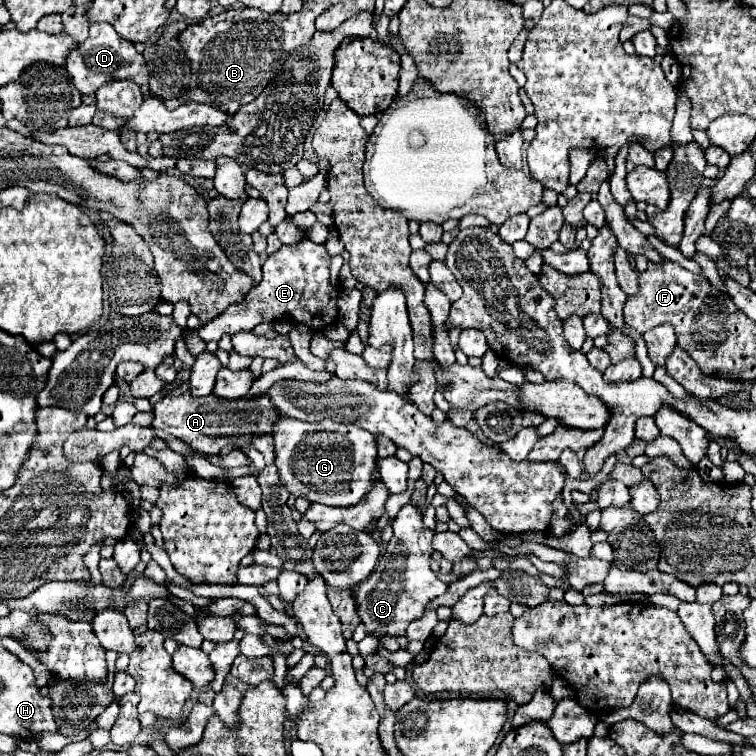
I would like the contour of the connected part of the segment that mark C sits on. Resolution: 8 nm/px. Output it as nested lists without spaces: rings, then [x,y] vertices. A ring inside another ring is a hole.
[[[410,503],[402,507],[394,519],[394,535],[384,547],[378,567],[372,575],[356,585],[354,597],[358,601],[358,615],[366,627],[368,635],[382,639],[384,635],[404,637],[412,621],[424,615],[426,605],[446,593],[446,583],[442,583],[436,573],[430,569],[432,559],[432,537],[434,533],[424,527],[422,515]]]

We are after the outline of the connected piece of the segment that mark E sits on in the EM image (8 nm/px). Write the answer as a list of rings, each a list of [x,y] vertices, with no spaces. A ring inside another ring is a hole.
[[[304,239],[296,245],[284,245],[280,251],[276,251],[274,255],[270,255],[264,265],[262,265],[262,283],[258,287],[254,287],[252,291],[248,291],[242,299],[242,303],[234,303],[228,311],[224,311],[222,315],[218,315],[218,319],[212,319],[206,327],[196,329],[198,335],[208,343],[208,341],[220,341],[224,335],[234,335],[238,331],[248,331],[254,329],[258,323],[266,323],[266,321],[276,321],[276,319],[290,319],[294,323],[302,323],[306,327],[310,327],[312,331],[320,331],[324,327],[328,327],[330,323],[336,321],[338,317],[338,287],[330,281],[330,255],[326,251],[324,245],[316,245],[310,239]]]

